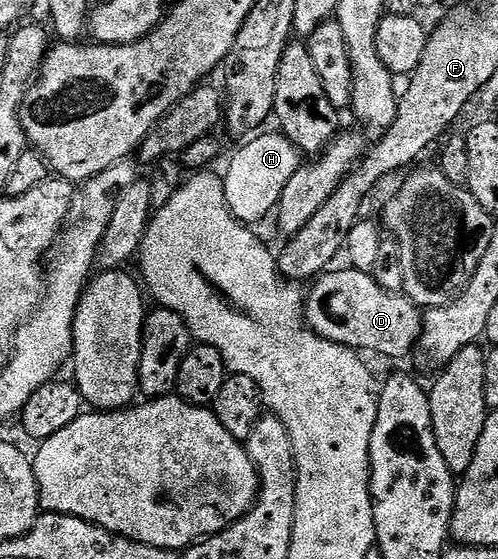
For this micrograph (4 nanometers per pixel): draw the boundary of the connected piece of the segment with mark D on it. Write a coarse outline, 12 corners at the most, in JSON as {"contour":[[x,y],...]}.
{"contour":[[328,270],[310,284],[312,331],[403,359],[424,312],[374,274]]}

